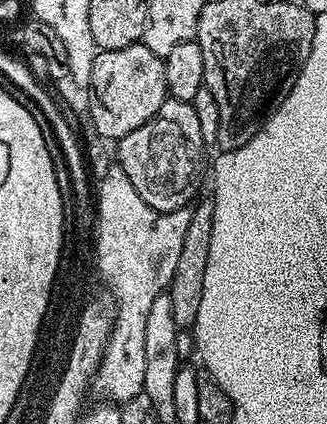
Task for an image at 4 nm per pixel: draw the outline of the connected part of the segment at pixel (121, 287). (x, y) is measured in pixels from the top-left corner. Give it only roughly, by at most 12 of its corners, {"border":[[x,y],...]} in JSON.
{"border":[[113,163],[95,189],[96,272],[115,302],[92,388],[145,391],[143,331],[191,212],[155,211]]}

